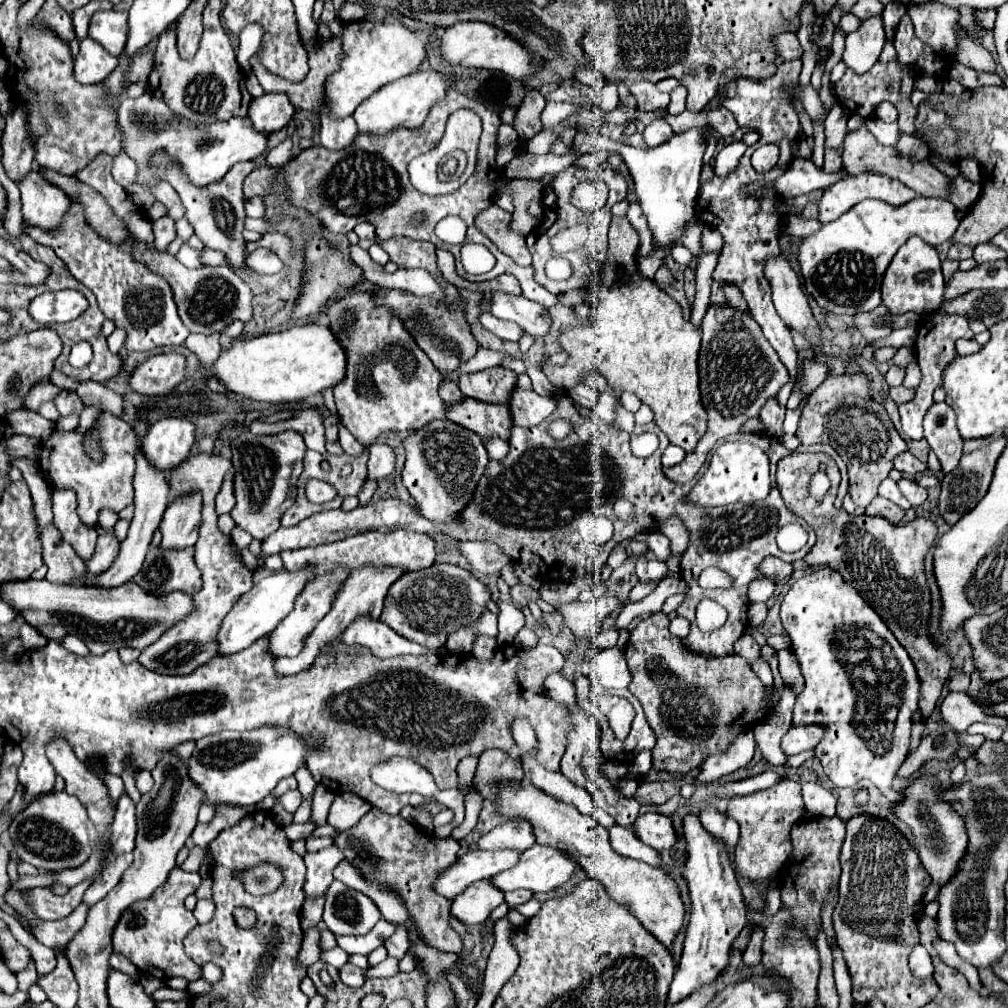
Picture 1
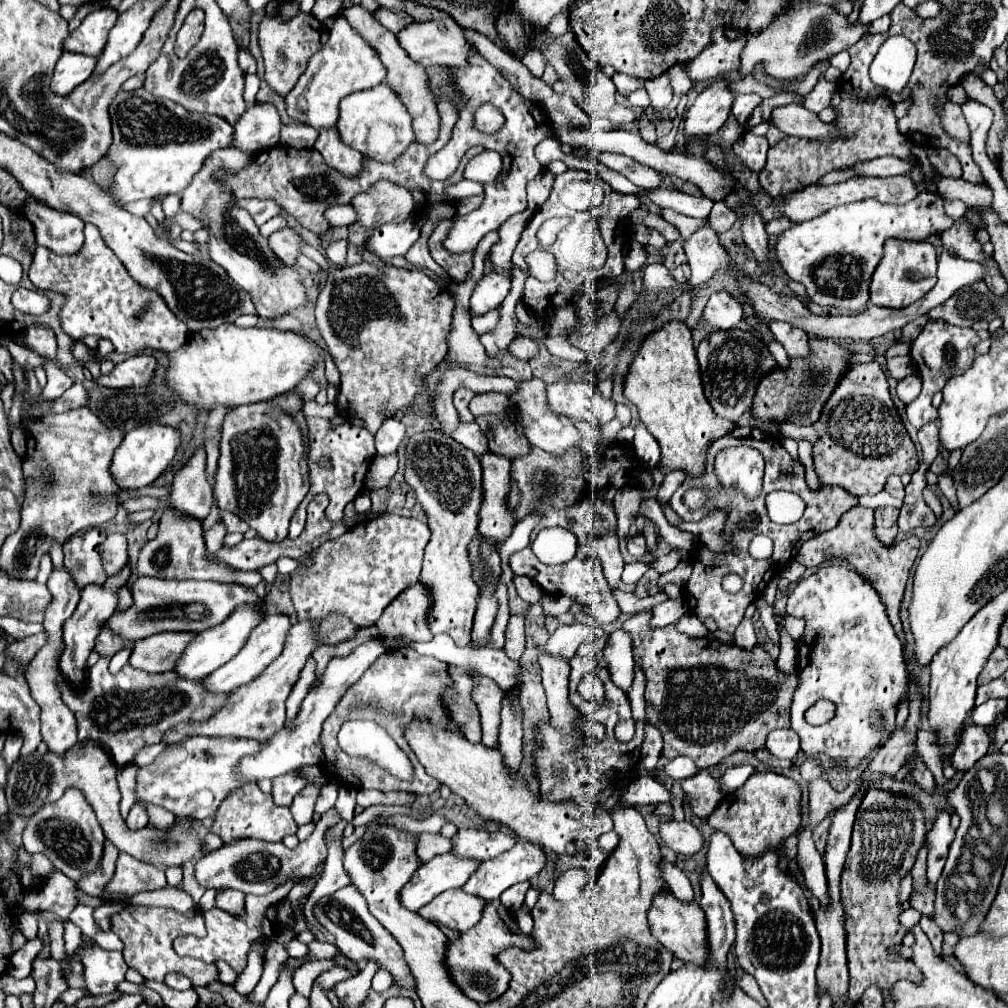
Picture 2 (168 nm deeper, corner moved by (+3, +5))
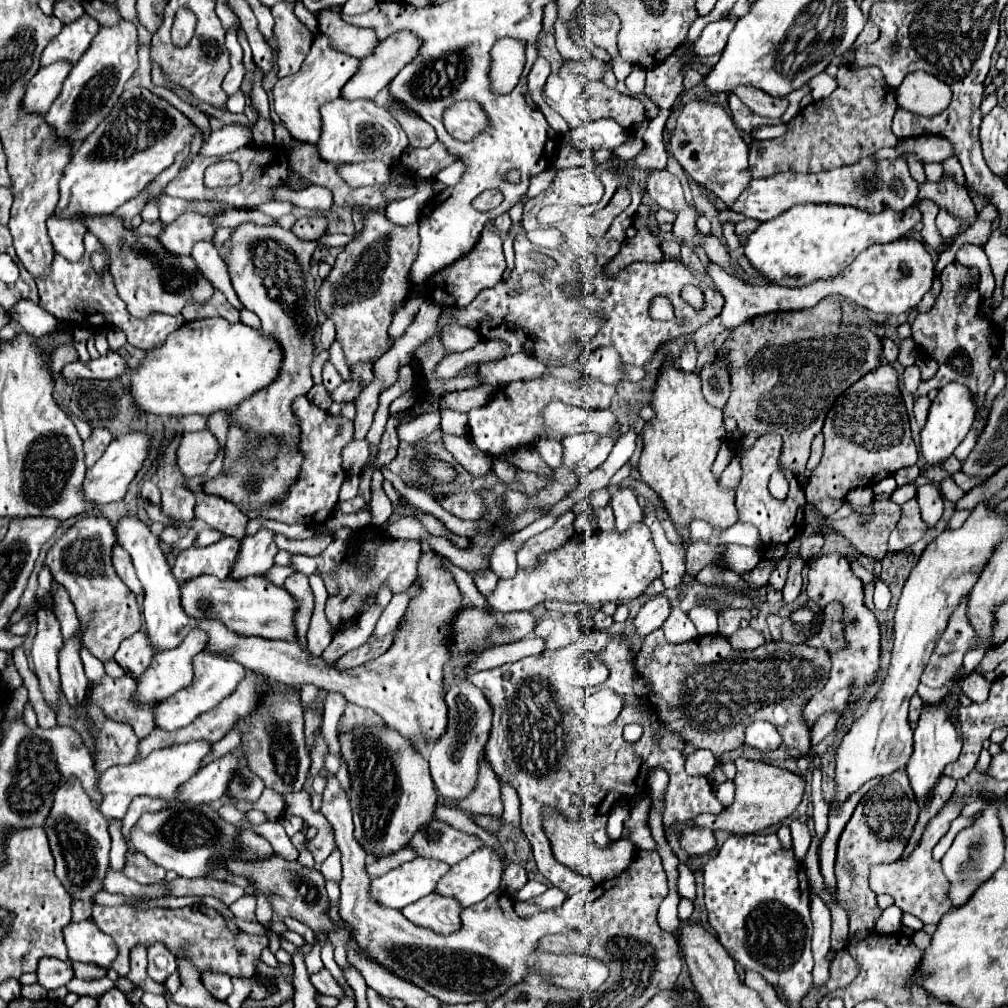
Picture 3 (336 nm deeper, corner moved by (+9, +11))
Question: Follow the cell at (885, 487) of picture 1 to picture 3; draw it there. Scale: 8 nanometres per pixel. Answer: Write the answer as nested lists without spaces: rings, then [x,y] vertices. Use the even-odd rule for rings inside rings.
[[[888,476],[888,478],[884,478],[880,482],[872,486],[875,495],[890,493],[894,491],[896,488],[897,488],[897,484],[893,476]]]

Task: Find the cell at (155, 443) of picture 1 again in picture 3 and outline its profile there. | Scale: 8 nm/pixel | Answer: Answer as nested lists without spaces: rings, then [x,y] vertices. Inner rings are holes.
[[[132,432],[132,434],[126,434],[126,436],[112,440],[110,446],[106,448],[106,452],[100,456],[100,460],[92,468],[86,470],[86,480],[82,484],[84,500],[94,502],[94,506],[122,500],[128,484],[132,482],[132,478],[136,476],[136,472],[140,470],[140,466],[146,458],[148,446],[150,446],[150,438],[142,432]]]

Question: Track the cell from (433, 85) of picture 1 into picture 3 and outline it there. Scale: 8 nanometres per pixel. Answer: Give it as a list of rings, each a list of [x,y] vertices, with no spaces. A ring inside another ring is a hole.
[[[338,98],[338,100],[332,100],[330,104],[324,104],[320,112],[322,112],[322,136],[316,148],[318,148],[318,156],[326,162],[332,162],[338,166],[338,164],[354,164],[354,162],[366,162],[366,160],[382,160],[384,164],[392,166],[400,160],[404,148],[408,148],[408,138],[402,126],[396,122],[396,118],[386,108],[376,106],[372,100],[348,102],[344,98]]]

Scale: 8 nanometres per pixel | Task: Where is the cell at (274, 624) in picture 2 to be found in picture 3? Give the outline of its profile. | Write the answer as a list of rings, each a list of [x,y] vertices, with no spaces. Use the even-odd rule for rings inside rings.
[[[210,652],[196,654],[194,680],[188,684],[188,688],[176,692],[174,696],[170,696],[168,700],[164,700],[160,706],[154,708],[154,724],[156,724],[156,728],[168,730],[168,732],[184,728],[186,724],[196,720],[200,714],[208,712],[216,704],[220,704],[220,700],[230,696],[236,690],[236,686],[240,684],[240,680],[244,678],[244,672],[246,672],[246,668],[242,664],[234,662],[234,660],[210,654]]]

